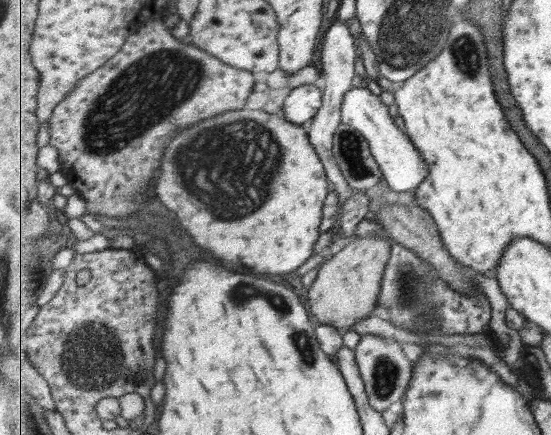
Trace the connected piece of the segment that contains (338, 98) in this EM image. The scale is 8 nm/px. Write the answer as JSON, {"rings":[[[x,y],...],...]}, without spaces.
{"rings":[[[336,21],[332,25],[328,25],[324,31],[323,44],[320,52],[320,66],[321,74],[325,79],[325,88],[323,90],[323,106],[318,112],[317,117],[312,121],[311,128],[307,133],[309,135],[310,143],[316,148],[318,156],[321,158],[321,163],[325,166],[325,172],[327,178],[334,184],[334,189],[340,196],[340,207],[338,207],[338,221],[334,223],[333,238],[331,238],[330,245],[340,240],[342,234],[342,214],[344,204],[348,202],[348,198],[356,191],[350,187],[350,183],[344,177],[342,170],[339,168],[336,157],[334,157],[333,148],[335,133],[338,131],[340,124],[343,124],[343,105],[344,98],[348,94],[348,90],[352,90],[354,86],[354,76],[356,76],[356,68],[354,68],[354,62],[356,62],[356,39],[352,32],[350,32],[350,25],[346,23],[340,23]]]}

